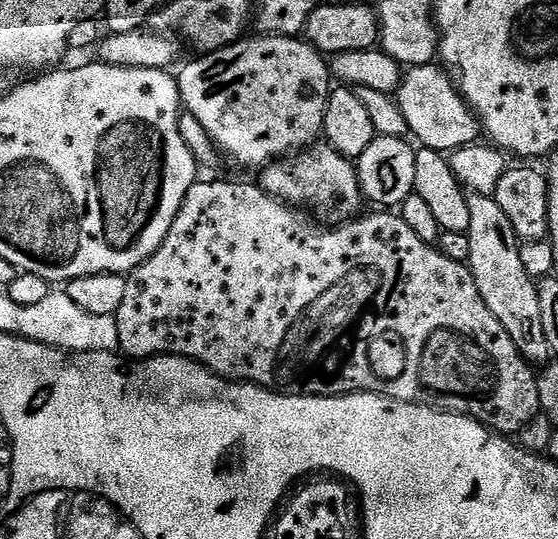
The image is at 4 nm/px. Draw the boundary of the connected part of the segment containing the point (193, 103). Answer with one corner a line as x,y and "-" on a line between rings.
245,36
238,42
232,42
228,46
222,47
220,50
215,50
213,54
202,54
193,57
193,62
190,63
181,74
178,74
178,81
180,84
180,100
183,109
187,111
187,113
193,114
198,120
198,124
202,124
202,128
206,128
206,132
211,136
213,144
223,151
223,153
225,150
225,152
240,166
256,166
255,168
263,168
267,166
269,162
283,159
293,152
299,152
313,145
313,143
321,137
324,128
324,113
328,107
328,95
330,93
330,85
328,86
328,80
330,81
330,66
326,61
325,55
321,54
319,50
315,50
309,42
301,40
299,37
252,37
253,36

